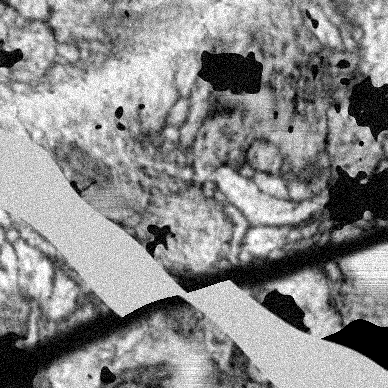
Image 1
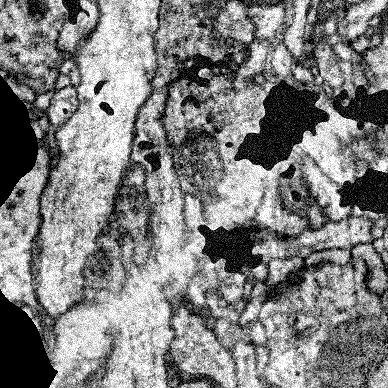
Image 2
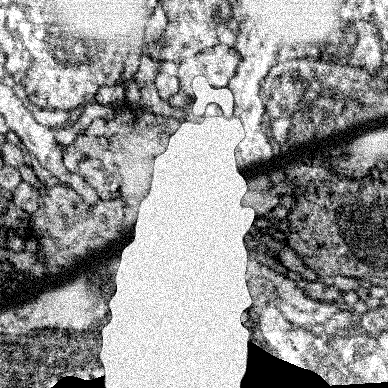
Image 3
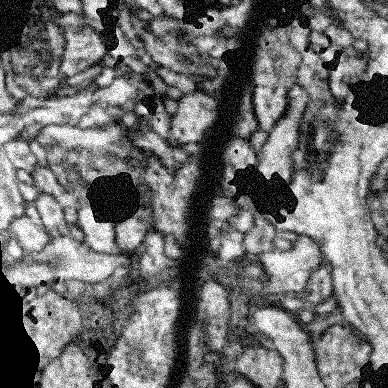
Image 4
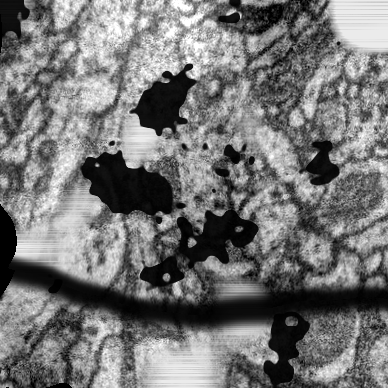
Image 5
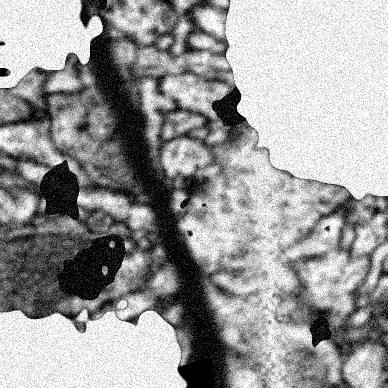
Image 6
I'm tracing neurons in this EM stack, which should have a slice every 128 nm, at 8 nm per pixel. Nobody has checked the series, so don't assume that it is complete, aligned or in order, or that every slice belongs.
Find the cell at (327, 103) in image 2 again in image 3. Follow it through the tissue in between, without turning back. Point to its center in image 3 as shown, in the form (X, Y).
(215, 67)

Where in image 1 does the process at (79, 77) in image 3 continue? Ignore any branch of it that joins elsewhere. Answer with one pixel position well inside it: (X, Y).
(29, 45)

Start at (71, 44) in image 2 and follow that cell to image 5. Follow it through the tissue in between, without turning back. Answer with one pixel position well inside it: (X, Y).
(68, 0)

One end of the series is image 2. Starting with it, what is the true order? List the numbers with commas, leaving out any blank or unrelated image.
2, 5, 4, 1, 6, 3

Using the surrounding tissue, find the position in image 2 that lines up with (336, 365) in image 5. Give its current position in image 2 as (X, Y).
(373, 383)

